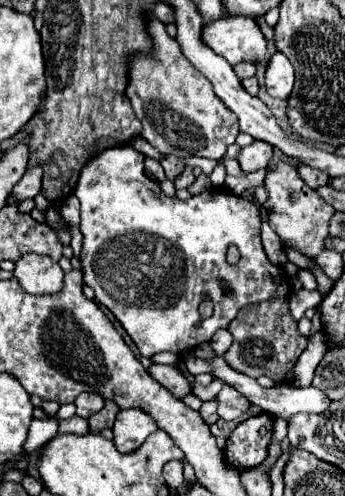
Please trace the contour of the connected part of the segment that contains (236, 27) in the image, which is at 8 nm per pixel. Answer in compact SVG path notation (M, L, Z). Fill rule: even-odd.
M223 16L201 28L201 40L231 66L239 62L257 62L267 54L267 42L253 18Z

